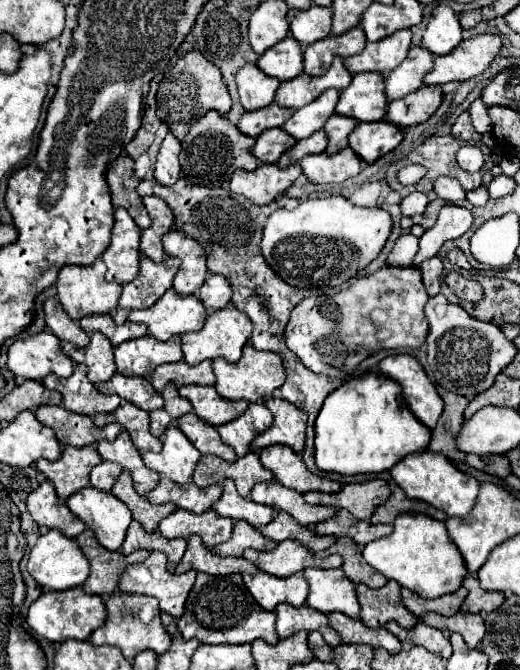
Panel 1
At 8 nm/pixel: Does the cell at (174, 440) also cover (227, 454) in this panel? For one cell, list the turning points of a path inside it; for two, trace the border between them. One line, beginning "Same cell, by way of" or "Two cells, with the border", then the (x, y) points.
Two cells, with the border (175, 424), (202, 455)

